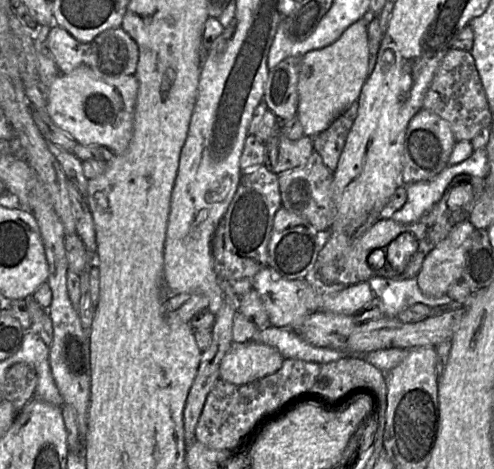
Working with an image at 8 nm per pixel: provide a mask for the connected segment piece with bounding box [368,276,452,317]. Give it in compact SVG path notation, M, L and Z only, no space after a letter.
M375 276L368 280L374 296L380 299L385 316L397 317L406 308L421 303L431 308L447 307L452 299L443 295L430 297L425 295L418 285L417 277L410 279L391 279Z

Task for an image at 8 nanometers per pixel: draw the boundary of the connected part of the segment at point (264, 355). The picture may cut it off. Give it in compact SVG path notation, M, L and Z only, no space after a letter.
M248 341L233 343L220 364L220 379L243 385L278 371L284 357L274 348Z

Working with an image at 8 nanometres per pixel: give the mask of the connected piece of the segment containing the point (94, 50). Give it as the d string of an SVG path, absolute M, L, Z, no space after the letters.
M53 23L46 41L59 73L68 74L86 65L100 78L117 78L133 75L138 63L138 46L122 27L105 30L87 43L79 42L67 30Z

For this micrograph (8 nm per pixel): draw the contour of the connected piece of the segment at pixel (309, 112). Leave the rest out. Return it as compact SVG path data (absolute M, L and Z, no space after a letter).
M369 10L363 18L350 25L335 42L301 57L296 117L302 125L303 136L312 138L327 129L359 98L368 77L368 22L370 22Z

